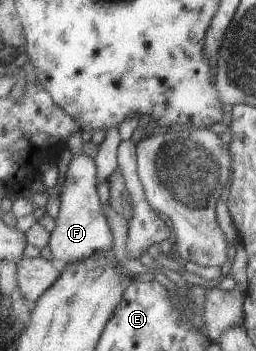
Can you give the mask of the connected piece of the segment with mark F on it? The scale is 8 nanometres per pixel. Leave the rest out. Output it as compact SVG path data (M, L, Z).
M84 153L74 154L69 160L67 171L58 194L59 210L55 227L49 234L48 246L55 260L62 264L80 262L94 252L106 252L112 248L112 234L108 222L102 215L99 196L96 190L96 165Z

